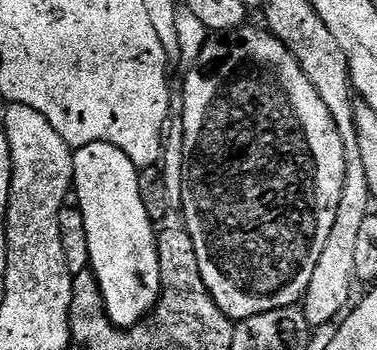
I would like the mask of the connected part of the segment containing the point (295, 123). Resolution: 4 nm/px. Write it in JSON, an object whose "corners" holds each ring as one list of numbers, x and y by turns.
{"corners":[[245,26,227,33,223,38,209,39,200,51,196,63,187,69,188,73,184,76,182,224,187,228,190,238,194,238,194,254,198,254,198,270,202,274,202,282,206,282,214,302,233,322,245,320,254,314,266,314,270,310,290,308,303,301,306,286,310,286,310,278,314,274,314,266,318,266,318,258,322,258,322,250,330,238,330,229,334,227,346,178,344,143,326,102,322,102,318,90,314,90,310,78,302,70,302,66,298,66,290,50,286,50,283,42,263,27,252,27]]}

